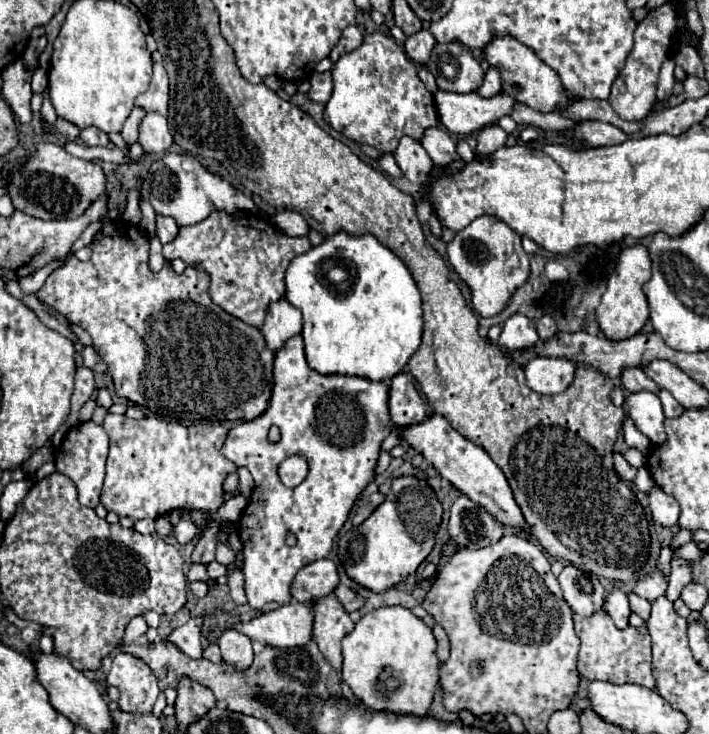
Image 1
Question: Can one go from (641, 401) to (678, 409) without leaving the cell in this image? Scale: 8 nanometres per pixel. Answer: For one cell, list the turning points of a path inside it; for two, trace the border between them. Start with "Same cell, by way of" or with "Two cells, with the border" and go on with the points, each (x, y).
Two cells, with the border (659, 395), (663, 406), (663, 411), (665, 412), (667, 418)

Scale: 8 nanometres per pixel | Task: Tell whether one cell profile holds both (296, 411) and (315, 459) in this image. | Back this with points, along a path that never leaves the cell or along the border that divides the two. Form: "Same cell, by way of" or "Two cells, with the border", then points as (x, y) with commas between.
Same cell, by way of (317, 431)

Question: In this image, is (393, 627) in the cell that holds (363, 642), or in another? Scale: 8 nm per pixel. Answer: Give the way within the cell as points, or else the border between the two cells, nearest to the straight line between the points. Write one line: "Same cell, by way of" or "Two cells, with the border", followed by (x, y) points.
Same cell, by way of (379, 639)

